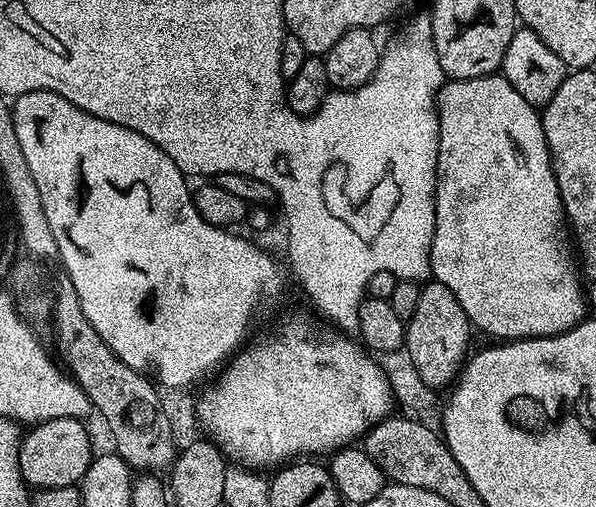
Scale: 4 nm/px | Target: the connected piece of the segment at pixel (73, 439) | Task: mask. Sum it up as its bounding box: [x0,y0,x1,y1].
[20,418,94,490]

